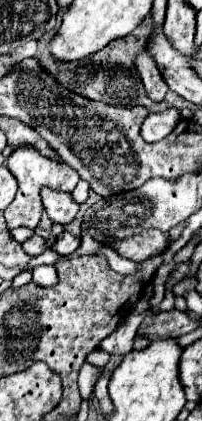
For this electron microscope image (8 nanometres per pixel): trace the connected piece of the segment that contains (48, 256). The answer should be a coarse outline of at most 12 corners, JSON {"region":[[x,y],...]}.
{"region":[[52,250],[42,252],[32,264],[28,264],[28,270],[38,264],[50,264],[56,266],[58,260],[68,258],[58,256]]}

